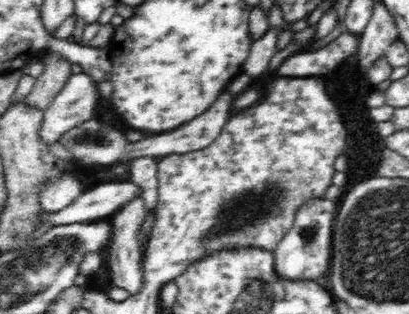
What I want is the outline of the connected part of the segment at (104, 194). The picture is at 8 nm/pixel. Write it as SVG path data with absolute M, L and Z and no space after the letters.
M130 179L105 182L91 191L84 191L71 205L57 213L43 212L40 223L55 227L100 221L102 217L117 212L134 197L140 197L140 187Z

